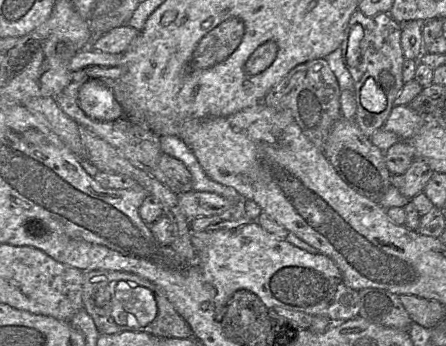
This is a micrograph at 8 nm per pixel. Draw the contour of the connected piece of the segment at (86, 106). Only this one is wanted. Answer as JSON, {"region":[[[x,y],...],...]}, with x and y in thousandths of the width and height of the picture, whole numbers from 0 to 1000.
{"region":[[[197,228],[179,249],[175,301],[211,347],[256,350],[278,335],[253,260],[226,228]]]}

